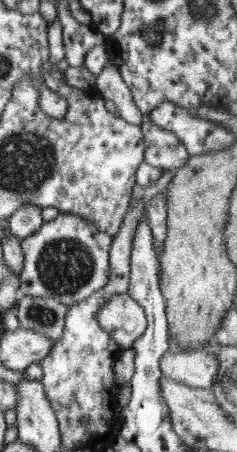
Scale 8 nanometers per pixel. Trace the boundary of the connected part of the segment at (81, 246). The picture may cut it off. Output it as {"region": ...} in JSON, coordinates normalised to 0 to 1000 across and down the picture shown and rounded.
{"region":[[[249,469],[219,489],[186,489],[148,518],[89,529],[97,595],[80,653],[241,662],[278,679],[367,666],[456,628],[477,531],[485,520],[426,511],[392,489]]]}

